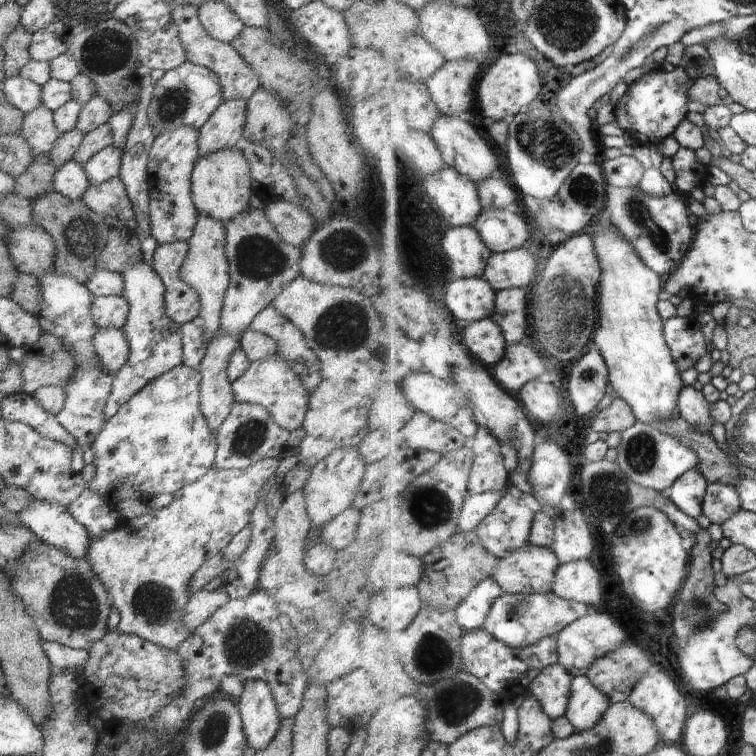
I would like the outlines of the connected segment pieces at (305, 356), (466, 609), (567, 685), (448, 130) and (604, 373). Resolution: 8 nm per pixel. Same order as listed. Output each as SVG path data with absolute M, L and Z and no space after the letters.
M271 304L264 308L249 327L275 341L277 354L296 374L306 393L312 395L323 380L320 360L305 344L305 339L291 321L281 316Z
M495 577L480 583L476 592L472 592L472 596L468 596L458 608L455 608L460 624L464 624L464 630L469 632L484 629L496 600L505 592Z
M562 663L553 664L540 673L533 684L533 694L543 704L552 720L567 716L573 695L575 677Z
M442 113L431 134L441 150L447 166L459 169L477 183L483 183L500 168L500 160L498 160L496 152L492 150L492 146L488 144L488 140L476 130L476 127L468 120L456 118L456 115Z
M600 350L588 352L574 368L570 380L569 396L575 410L582 416L598 413L600 402L611 383L606 357Z

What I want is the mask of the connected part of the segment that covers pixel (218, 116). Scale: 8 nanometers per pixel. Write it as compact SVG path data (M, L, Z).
M224 101L212 117L198 131L199 157L206 157L222 149L238 147L244 140L247 102Z

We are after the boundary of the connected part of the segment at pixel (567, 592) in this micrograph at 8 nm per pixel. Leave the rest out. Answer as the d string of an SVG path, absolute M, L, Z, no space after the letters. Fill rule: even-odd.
M589 559L560 565L553 591L566 598L584 604L598 606L604 598L600 572Z

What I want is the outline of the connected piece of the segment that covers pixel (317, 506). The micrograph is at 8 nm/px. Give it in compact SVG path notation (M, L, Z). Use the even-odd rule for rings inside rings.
M342 448L332 452L318 464L312 466L308 483L303 487L307 507L307 516L314 529L330 523L336 516L346 511L356 498L366 464L357 448Z

